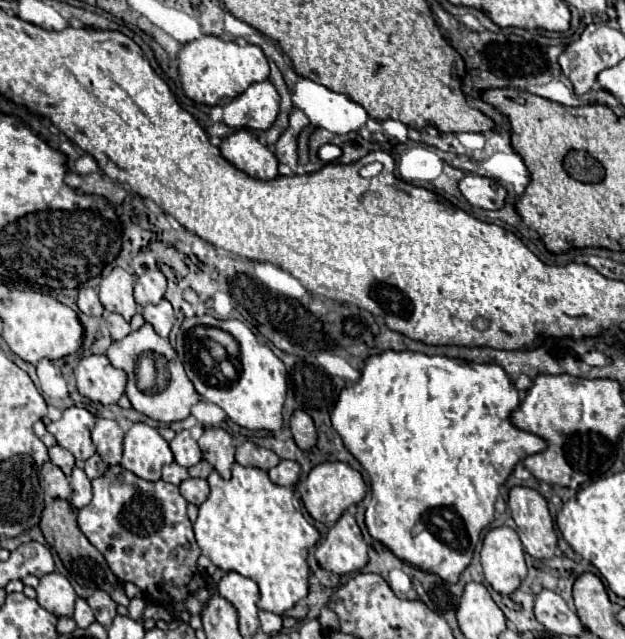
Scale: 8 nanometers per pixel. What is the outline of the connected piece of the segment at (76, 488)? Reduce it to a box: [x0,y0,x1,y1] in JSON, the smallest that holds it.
[69,468,91,510]

